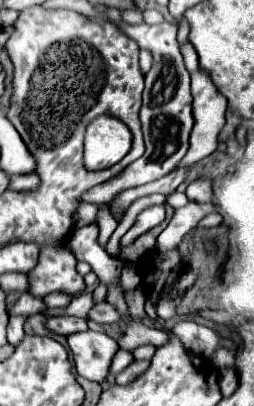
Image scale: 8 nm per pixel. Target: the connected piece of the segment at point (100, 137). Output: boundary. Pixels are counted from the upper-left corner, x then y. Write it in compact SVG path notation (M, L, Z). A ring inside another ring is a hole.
M113 116L95 118L85 132L85 168L105 170L117 164L131 148L131 132Z

